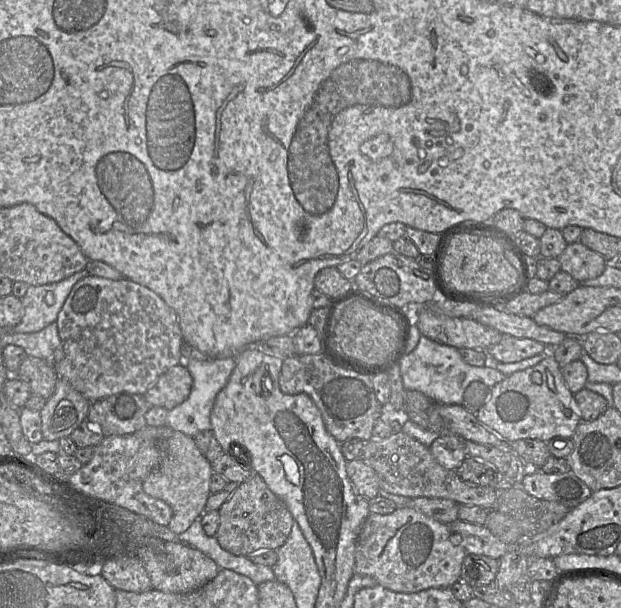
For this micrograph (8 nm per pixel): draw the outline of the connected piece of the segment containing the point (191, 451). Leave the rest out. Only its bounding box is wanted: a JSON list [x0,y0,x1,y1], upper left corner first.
[143,430,213,534]

